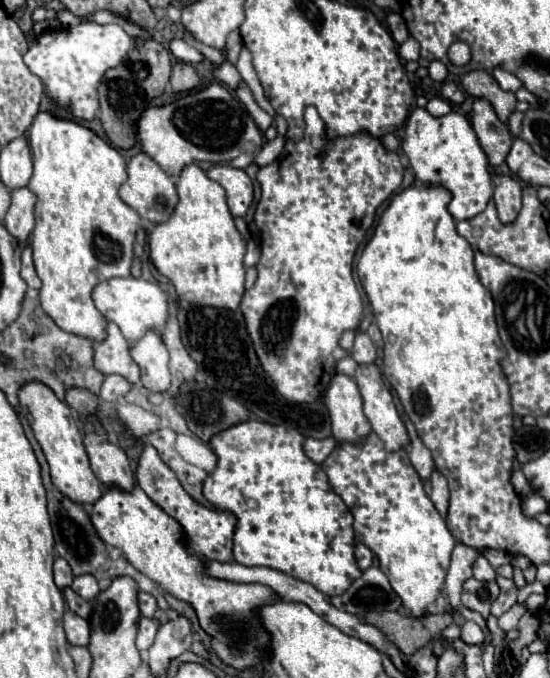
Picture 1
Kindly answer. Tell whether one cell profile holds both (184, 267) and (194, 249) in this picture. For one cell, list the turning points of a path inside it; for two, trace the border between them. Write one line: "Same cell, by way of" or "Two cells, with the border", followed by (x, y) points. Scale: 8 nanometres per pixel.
Same cell, by way of (186, 258)

